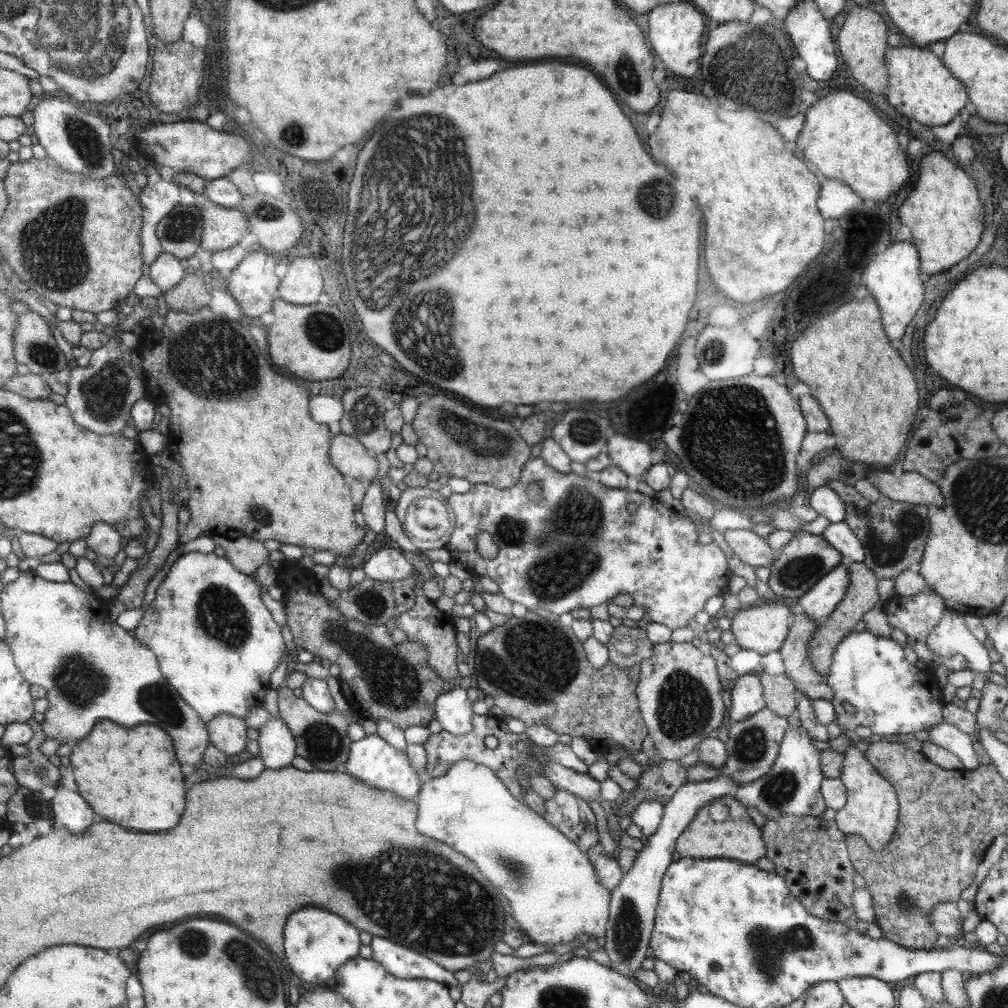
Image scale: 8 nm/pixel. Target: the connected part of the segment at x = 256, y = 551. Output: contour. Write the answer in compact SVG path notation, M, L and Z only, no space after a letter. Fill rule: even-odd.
M215 533L211 537L216 546L226 551L225 557L244 575L254 575L258 567L270 564L270 552L254 538L244 536L232 540Z

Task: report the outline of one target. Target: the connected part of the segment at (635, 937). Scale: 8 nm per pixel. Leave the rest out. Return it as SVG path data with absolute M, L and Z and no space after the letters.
M724 774L712 780L684 783L664 807L663 822L660 823L656 833L647 837L634 865L622 877L620 884L612 889L611 924L607 926L606 943L603 949L610 958L610 968L614 972L620 972L622 976L632 978L638 984L634 972L642 966L642 960L648 954L650 932L655 928L656 904L659 904L660 886L663 886L664 875L673 863L672 856L676 852L676 843L679 842L680 835L684 834L688 825L695 819L695 815L698 815L704 806L730 794L733 783L736 784L734 778L724 776Z

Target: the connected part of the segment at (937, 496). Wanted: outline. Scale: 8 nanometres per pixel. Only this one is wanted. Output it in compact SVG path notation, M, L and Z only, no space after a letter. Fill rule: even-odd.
M875 468L866 474L866 478L878 493L896 502L910 502L922 506L934 504L938 508L944 506L944 495L939 485L918 472L903 473L896 478L890 472Z

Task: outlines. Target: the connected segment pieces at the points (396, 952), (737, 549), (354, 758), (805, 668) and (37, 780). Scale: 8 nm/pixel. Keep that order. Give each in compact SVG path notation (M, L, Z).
M374 936L370 946L372 946L372 953L370 953L372 958L379 961L389 973L396 977L405 979L424 978L448 984L449 987L460 986L453 972L446 970L419 952L394 944L390 940L378 938L378 936Z
M727 530L723 534L726 544L744 564L755 568L770 566L778 552L772 550L768 541L751 530Z
M378 734L366 735L362 740L353 741L346 772L376 790L392 792L404 800L415 800L422 790L420 788L420 774L414 772L410 760L408 760L408 754L396 750L392 744L388 744Z
M799 610L796 614L796 623L792 624L791 632L788 634L787 640L783 644L783 647L780 648L779 652L784 661L786 676L792 679L792 682L794 682L802 695L811 699L830 701L832 700L832 697L834 697L832 686L826 684L826 677L823 677L814 670L814 666L812 666L807 656L807 643L812 639L818 623L819 622L814 623L813 621L810 621L808 616L805 616L803 612Z
M39 748L26 756L14 758L15 773L21 786L40 791L48 786L57 788L62 783L60 768L52 764L48 757Z

